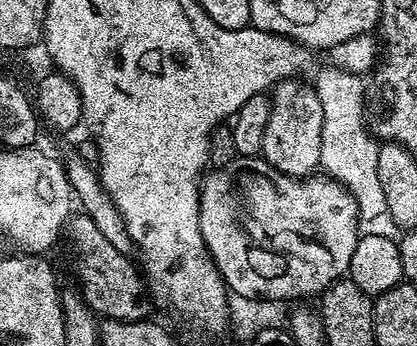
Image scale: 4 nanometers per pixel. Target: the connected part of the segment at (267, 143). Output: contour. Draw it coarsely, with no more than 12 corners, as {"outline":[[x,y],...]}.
{"outline":[[277,81],[260,152],[287,177],[311,177],[322,103],[311,84]]}

